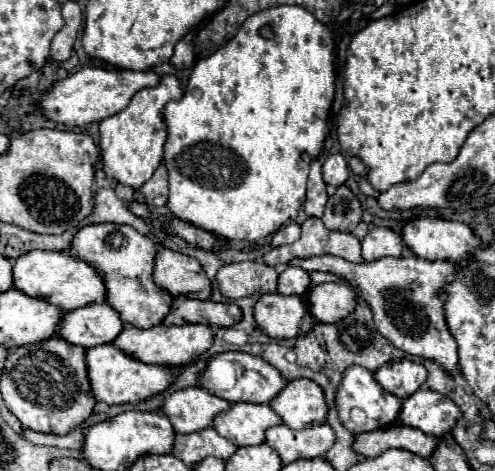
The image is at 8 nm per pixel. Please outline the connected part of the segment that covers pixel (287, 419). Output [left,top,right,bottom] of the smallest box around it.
[270,379,328,429]

